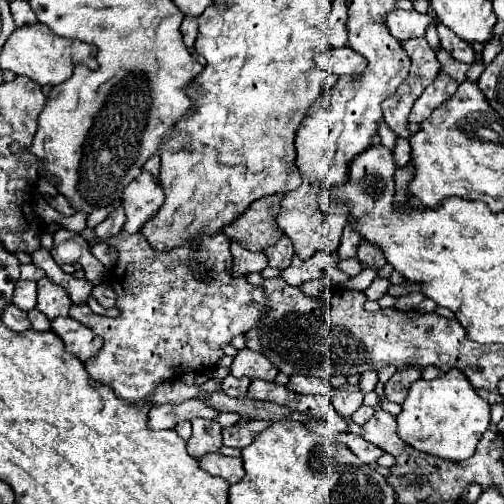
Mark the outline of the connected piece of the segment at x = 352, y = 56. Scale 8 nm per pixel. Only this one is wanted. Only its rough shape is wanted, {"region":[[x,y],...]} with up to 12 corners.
{"region":[[331,47],[315,61],[337,77],[357,77],[365,57],[351,47]]}

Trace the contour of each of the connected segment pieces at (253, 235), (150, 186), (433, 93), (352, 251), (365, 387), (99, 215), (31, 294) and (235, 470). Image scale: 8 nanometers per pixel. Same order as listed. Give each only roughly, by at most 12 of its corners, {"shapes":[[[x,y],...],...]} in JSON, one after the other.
{"shapes":[[[283,195],[257,199],[223,233],[263,251],[283,237],[277,225]],[[143,171],[123,191],[127,221],[139,227],[163,205],[157,179]],[[447,73],[415,101],[409,123],[425,121],[433,109],[447,101],[459,83]],[[347,223],[341,245],[339,259],[355,257],[361,237]],[[363,373],[359,389],[363,395],[377,385],[377,373]],[[119,203],[95,209],[87,217],[87,227],[95,229]],[[17,281],[11,301],[23,311],[37,301],[35,281]],[[209,453],[199,459],[203,471],[227,483],[245,475],[243,461]]]}

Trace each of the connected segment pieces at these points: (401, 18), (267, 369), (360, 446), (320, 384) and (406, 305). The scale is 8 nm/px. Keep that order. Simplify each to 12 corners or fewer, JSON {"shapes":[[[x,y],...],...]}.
{"shapes":[[[393,9],[385,19],[399,41],[423,37],[431,19],[425,13]],[[251,349],[237,353],[231,375],[273,381],[275,365]],[[335,435],[361,463],[375,465],[383,455],[373,443],[351,435]],[[291,375],[287,389],[301,395],[325,395],[329,379]],[[409,294],[396,300],[395,308],[402,311],[417,309],[425,299],[420,294]]]}

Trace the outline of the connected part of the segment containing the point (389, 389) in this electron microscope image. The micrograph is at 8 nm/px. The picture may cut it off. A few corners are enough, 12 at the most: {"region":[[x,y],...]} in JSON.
{"region":[[419,367],[397,371],[385,385],[385,399],[403,403]]}

